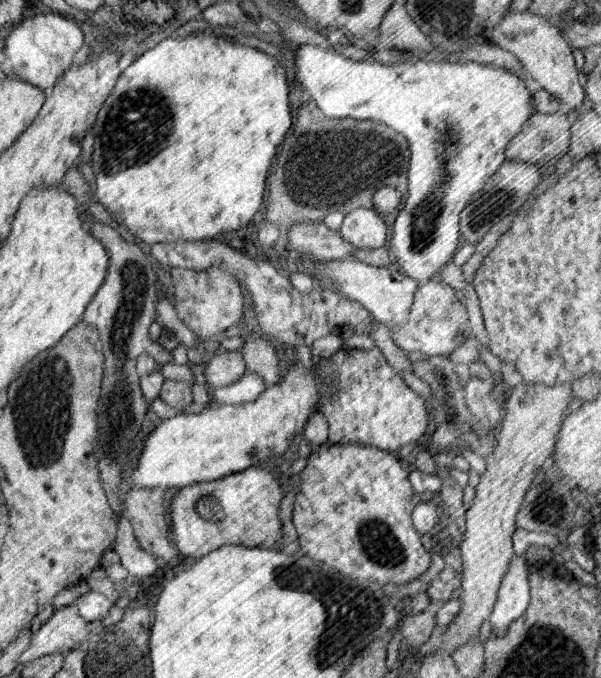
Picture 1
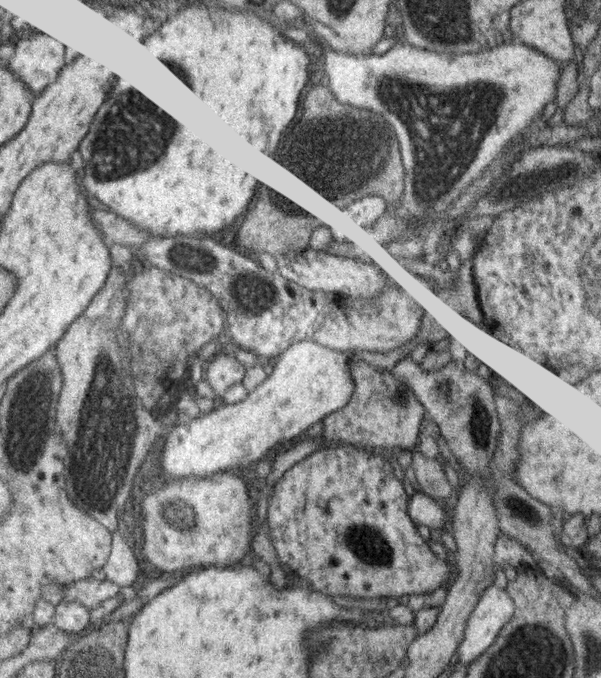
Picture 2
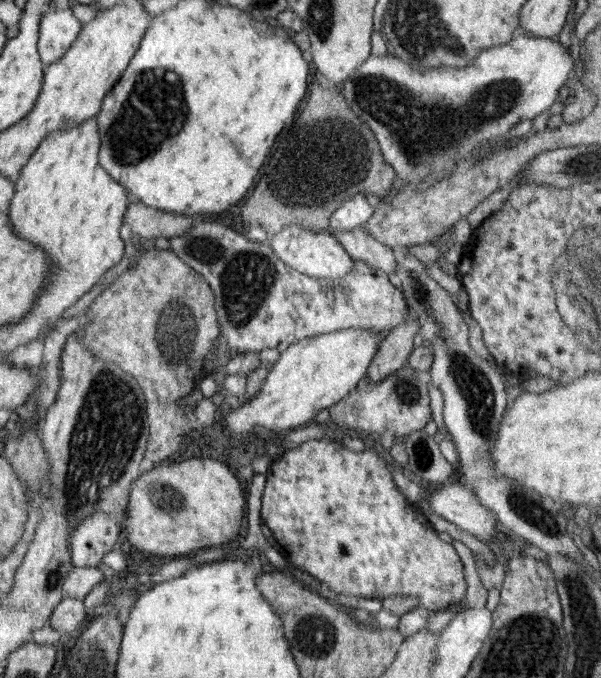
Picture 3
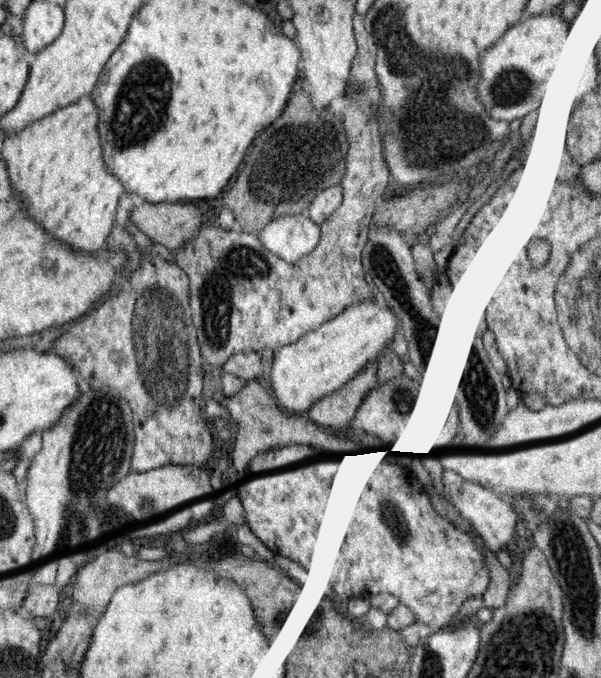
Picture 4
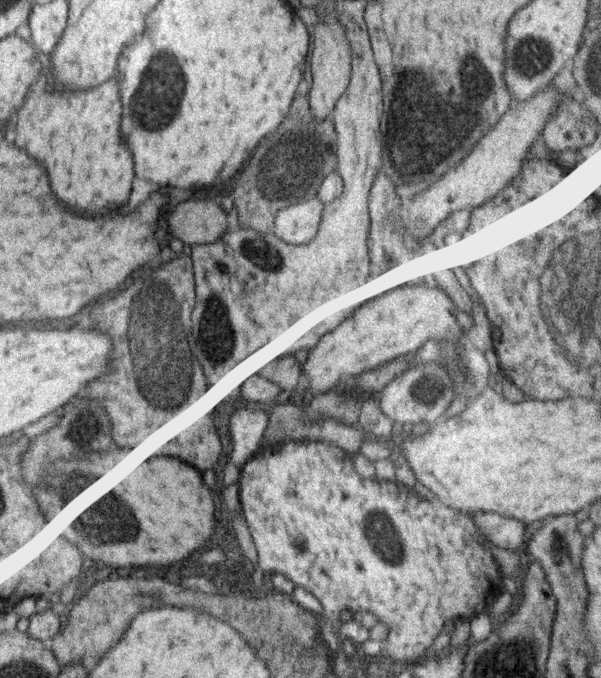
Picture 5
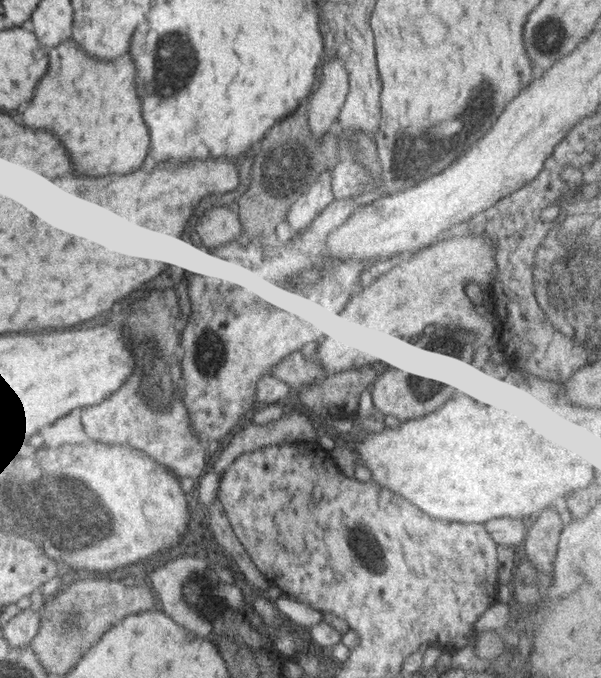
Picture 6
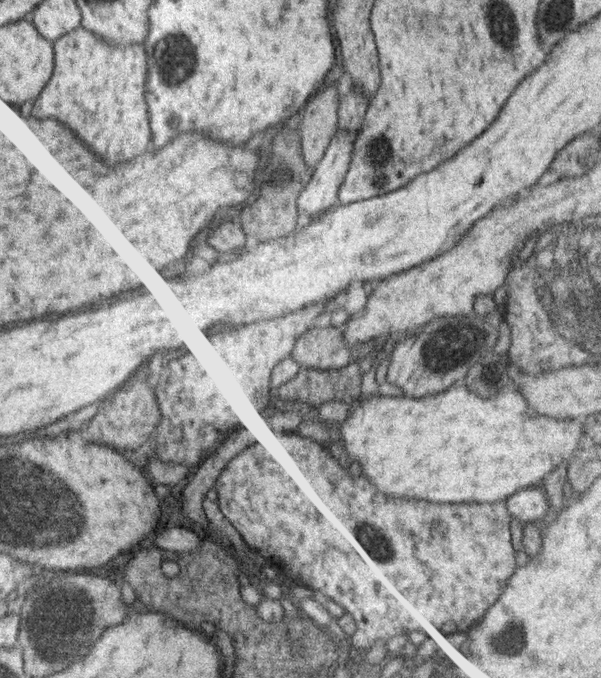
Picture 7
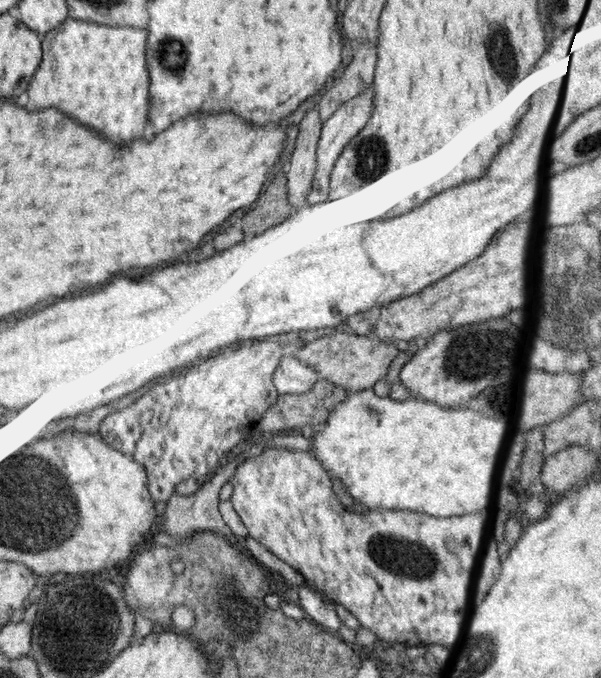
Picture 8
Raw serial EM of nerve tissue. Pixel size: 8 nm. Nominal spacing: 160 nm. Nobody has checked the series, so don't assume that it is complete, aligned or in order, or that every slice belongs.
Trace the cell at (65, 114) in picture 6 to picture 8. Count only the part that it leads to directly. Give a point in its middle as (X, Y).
(95, 73)

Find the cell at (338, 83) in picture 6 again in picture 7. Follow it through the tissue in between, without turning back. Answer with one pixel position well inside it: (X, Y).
(320, 122)

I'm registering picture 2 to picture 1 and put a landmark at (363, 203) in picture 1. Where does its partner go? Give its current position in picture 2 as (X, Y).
(367, 197)

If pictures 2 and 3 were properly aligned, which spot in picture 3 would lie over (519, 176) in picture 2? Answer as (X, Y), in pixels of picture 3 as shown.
(515, 182)

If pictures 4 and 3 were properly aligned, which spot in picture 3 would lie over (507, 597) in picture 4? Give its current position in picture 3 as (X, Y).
(500, 603)

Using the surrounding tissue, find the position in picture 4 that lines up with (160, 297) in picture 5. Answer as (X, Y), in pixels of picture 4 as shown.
(153, 304)

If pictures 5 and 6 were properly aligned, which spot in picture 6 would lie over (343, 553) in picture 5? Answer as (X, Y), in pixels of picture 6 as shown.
(331, 559)

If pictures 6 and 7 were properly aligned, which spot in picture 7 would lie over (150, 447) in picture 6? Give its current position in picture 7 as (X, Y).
(145, 449)

